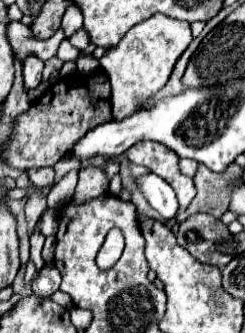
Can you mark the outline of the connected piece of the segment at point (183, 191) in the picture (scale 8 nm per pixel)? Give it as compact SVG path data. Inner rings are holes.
M141 141L127 149L127 157L131 163L147 167L151 173L163 177L177 193L181 209L187 209L191 199L195 197L195 185L191 177L185 177L179 171L179 157L169 147L155 141Z

